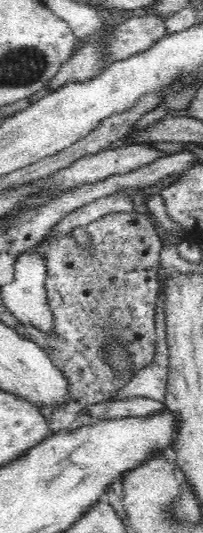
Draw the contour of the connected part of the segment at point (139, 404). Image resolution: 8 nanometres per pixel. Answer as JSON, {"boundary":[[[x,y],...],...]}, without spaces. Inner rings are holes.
{"boundary":[[[128,397],[128,399],[113,399],[94,405],[88,405],[87,421],[94,418],[100,419],[126,419],[126,417],[152,417],[167,407],[164,402],[147,397]]]}

